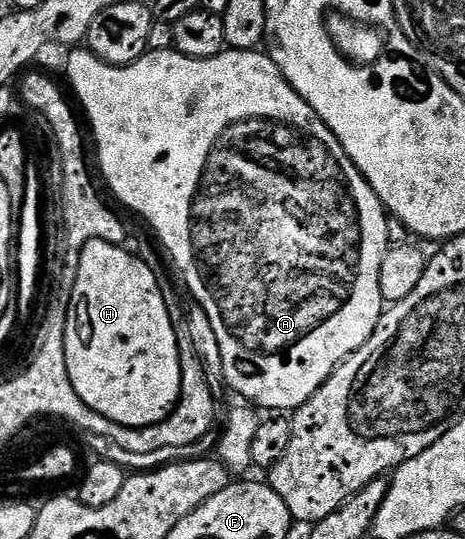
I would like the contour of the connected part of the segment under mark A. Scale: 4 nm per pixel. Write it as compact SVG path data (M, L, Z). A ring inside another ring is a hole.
M86 47L76 48L68 53L71 54L67 57L67 77L71 80L71 85L75 88L75 93L79 96L79 101L83 104L83 109L87 112L88 119L91 120L91 129L95 132L95 141L99 144L99 169L103 172L103 177L107 181L113 180L114 177L119 177L120 183L123 184L123 190L119 193L120 199L133 212L140 213L151 224L152 231L159 236L160 242L158 241L158 244L160 246L163 244L167 248L167 253L175 260L175 265L179 268L179 273L183 276L183 281L187 284L188 291L199 300L200 307L207 313L207 321L211 324L212 331L215 332L215 341L219 344L220 355L223 356L223 377L227 380L228 387L233 392L240 393L243 396L240 398L244 402L250 403L260 410L287 411L283 409L288 409L288 411L294 411L300 409L330 379L331 372L351 353L357 353L361 346L371 338L379 322L379 317L385 308L381 287L379 286L379 272L381 271L381 263L385 259L389 248L389 240L387 241L387 221L389 222L389 217L380 203L378 195L371 190L371 185L368 181L359 174L357 166L349 159L349 155L343 150L339 140L331 133L330 125L326 125L315 114L313 107L309 107L306 99L283 78L277 63L273 63L273 59L268 57L266 52L254 49L227 49L222 53L218 53L216 57L187 57L174 48L168 47L168 49L159 49L156 53L148 51L137 58L132 65L108 65L107 62L101 60L100 57L96 57Z

